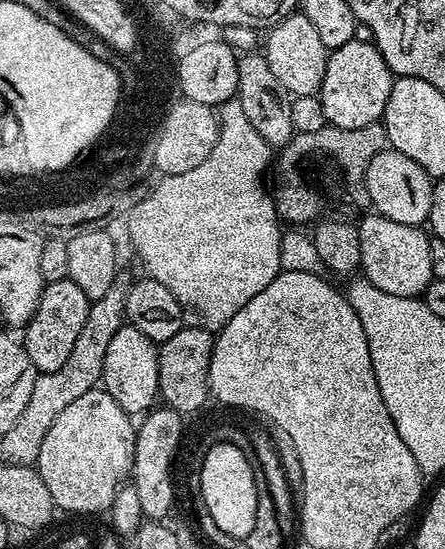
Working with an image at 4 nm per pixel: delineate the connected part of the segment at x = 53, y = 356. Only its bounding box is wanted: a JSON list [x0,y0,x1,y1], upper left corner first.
[21,279,91,373]

